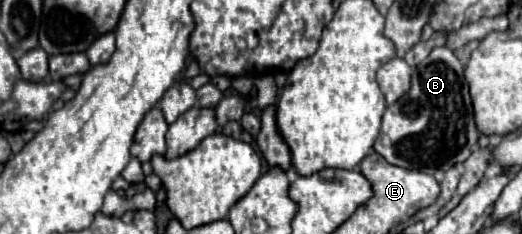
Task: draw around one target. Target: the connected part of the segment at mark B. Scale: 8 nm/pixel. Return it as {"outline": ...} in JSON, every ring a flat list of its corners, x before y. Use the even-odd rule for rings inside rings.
{"outline":[[448,46,434,48,428,58,416,66,412,74,412,88,398,102,386,108,382,116,382,134,388,136,388,140,376,140,374,150,384,156,386,162,400,168,420,172,426,172,430,168,448,170,454,164,464,162,472,154,472,146,474,142,478,142,478,128,474,128,474,112,468,94,468,84,464,80,464,68]]}

